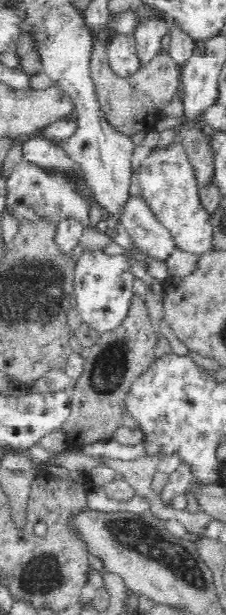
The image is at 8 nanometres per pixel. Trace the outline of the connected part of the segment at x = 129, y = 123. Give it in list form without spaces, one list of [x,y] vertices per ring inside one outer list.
[[[100,38],[95,47],[92,47],[92,55],[90,56],[90,76],[93,80],[93,89],[95,92],[95,100],[101,106],[101,111],[105,112],[105,120],[113,126],[117,131],[131,136],[138,131],[148,131],[153,128],[154,124],[161,117],[161,113],[175,94],[180,90],[180,67],[171,58],[168,58],[167,51],[161,51],[159,58],[152,60],[146,67],[140,67],[128,79],[119,77],[109,69],[107,65],[107,40]]]

